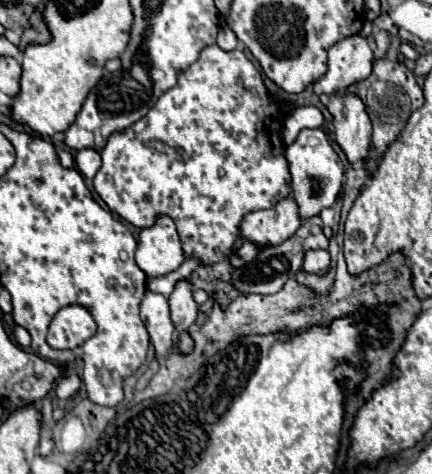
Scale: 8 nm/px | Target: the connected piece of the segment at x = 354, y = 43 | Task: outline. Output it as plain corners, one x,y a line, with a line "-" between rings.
359,34
343,38
331,46
331,64
323,78
313,84
313,92
333,94
345,90
349,84
365,80
371,74
373,52
365,38

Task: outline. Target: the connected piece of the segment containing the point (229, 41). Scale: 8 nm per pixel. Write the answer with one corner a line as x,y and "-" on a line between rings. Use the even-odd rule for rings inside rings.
227,24
221,26
221,30
219,30
219,38
217,38
217,44
219,44
223,50
233,50
233,48
237,46
237,36
235,36
235,32
233,32

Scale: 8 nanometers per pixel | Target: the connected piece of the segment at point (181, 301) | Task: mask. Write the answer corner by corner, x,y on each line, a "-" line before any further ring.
183,278
175,284
169,296
169,306
171,306
171,320
179,330
179,348
181,352
191,352
193,340
189,338
187,330
191,324
195,324
199,312
193,300
193,284
189,282
189,278

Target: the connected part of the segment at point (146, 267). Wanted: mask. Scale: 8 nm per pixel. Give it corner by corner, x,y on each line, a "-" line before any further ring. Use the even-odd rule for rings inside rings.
157,216
151,228
141,230
135,260
147,276
163,276
183,264
185,252
169,216

